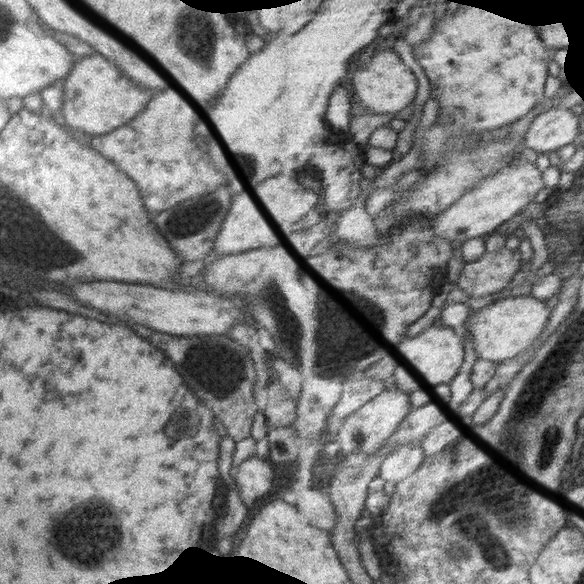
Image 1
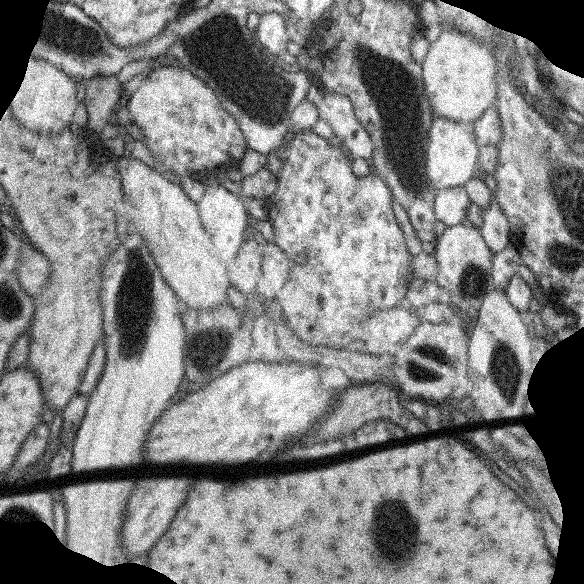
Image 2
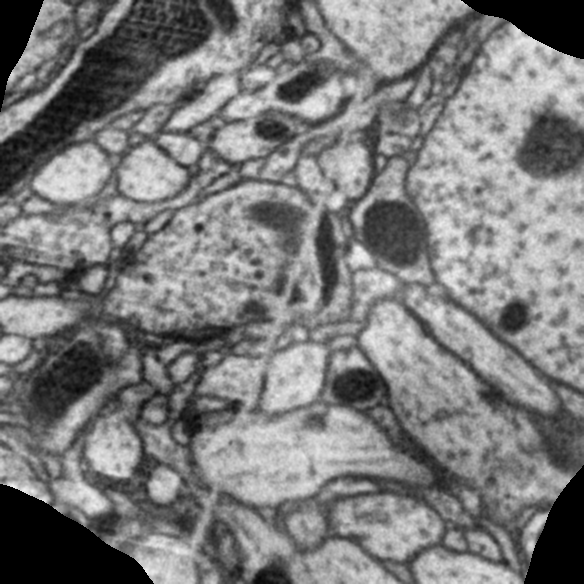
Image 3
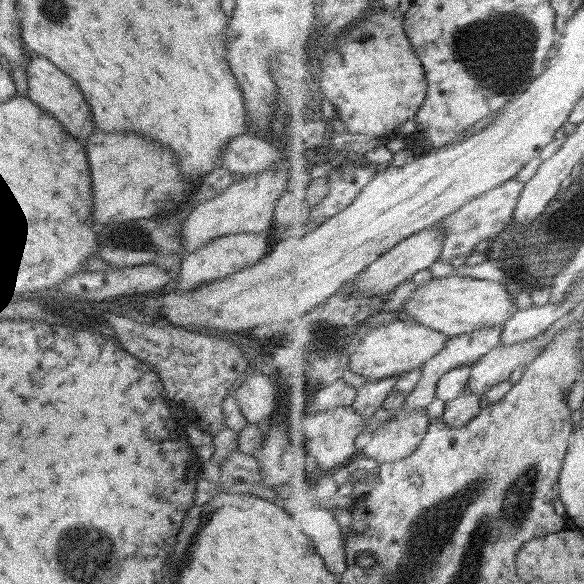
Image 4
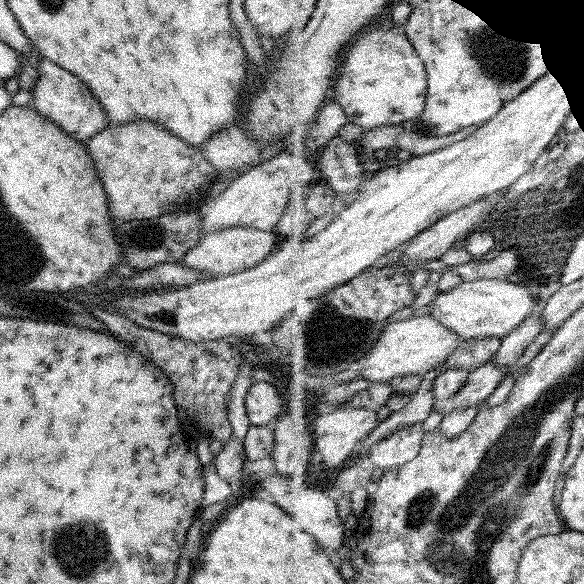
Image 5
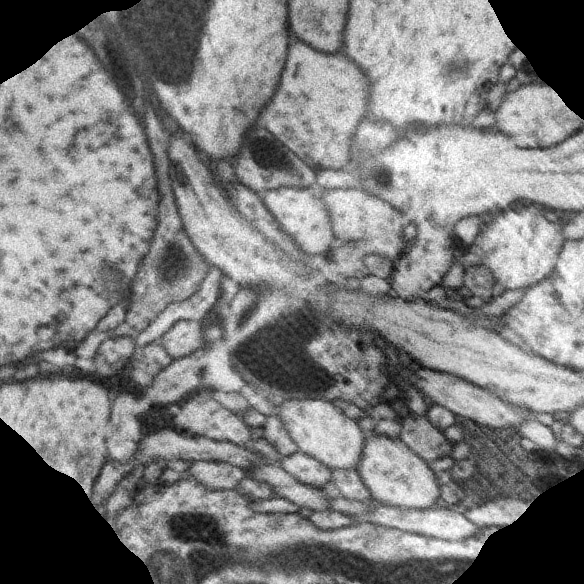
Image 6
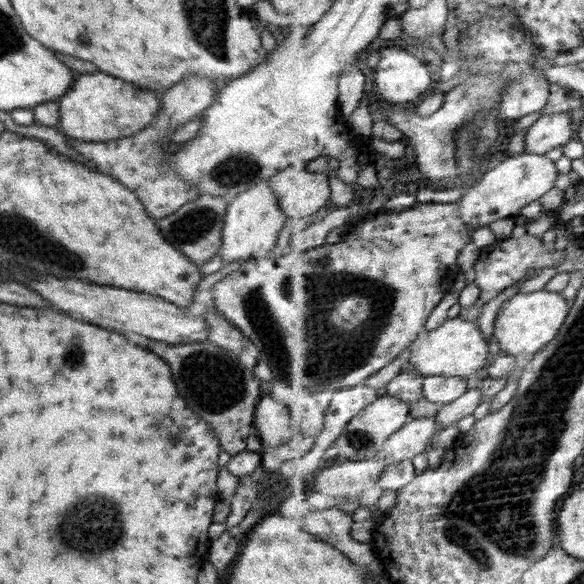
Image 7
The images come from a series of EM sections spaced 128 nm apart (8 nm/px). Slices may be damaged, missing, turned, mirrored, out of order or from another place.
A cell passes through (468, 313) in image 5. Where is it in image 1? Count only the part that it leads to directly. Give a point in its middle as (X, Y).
(510, 328)

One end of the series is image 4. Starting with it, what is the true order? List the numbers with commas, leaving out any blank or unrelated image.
4, 5, 6, 1, 7, 3, 2

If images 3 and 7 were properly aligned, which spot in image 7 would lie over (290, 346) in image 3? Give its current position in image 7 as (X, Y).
(275, 241)

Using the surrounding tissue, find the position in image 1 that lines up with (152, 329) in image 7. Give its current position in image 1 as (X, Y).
(159, 322)

